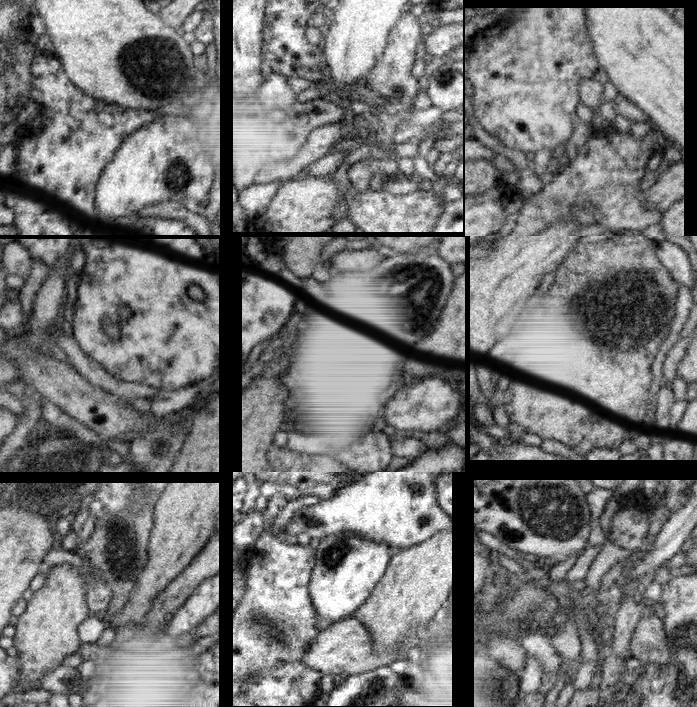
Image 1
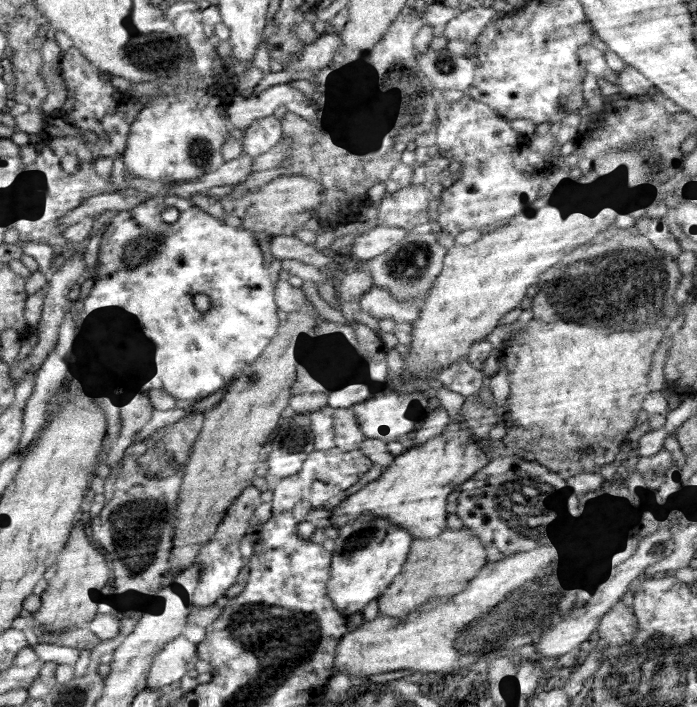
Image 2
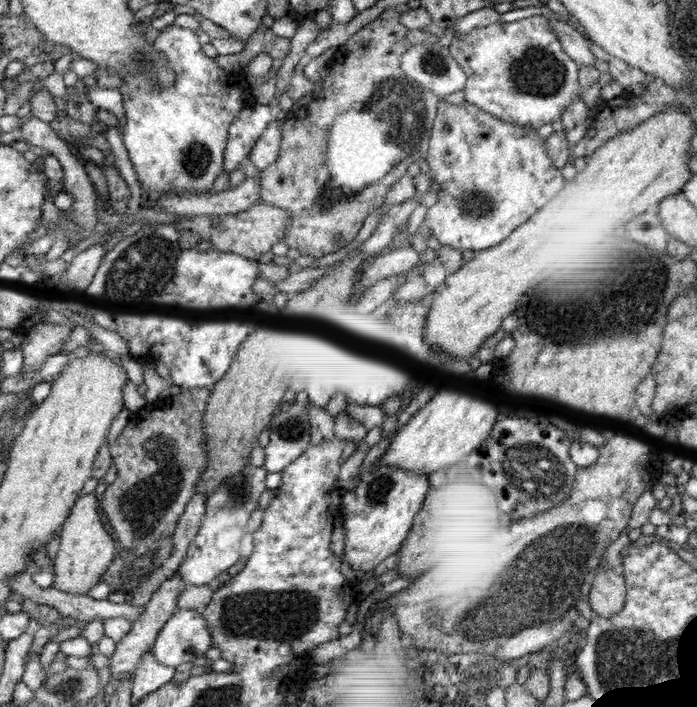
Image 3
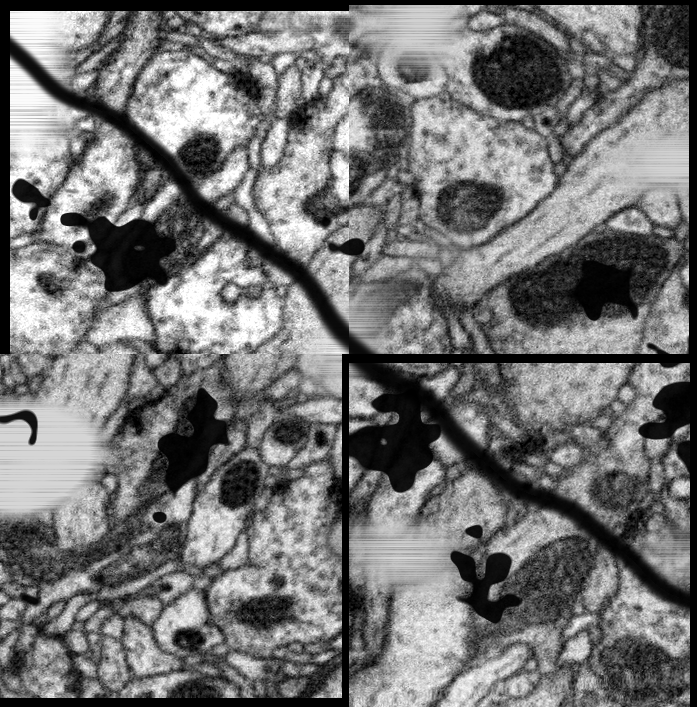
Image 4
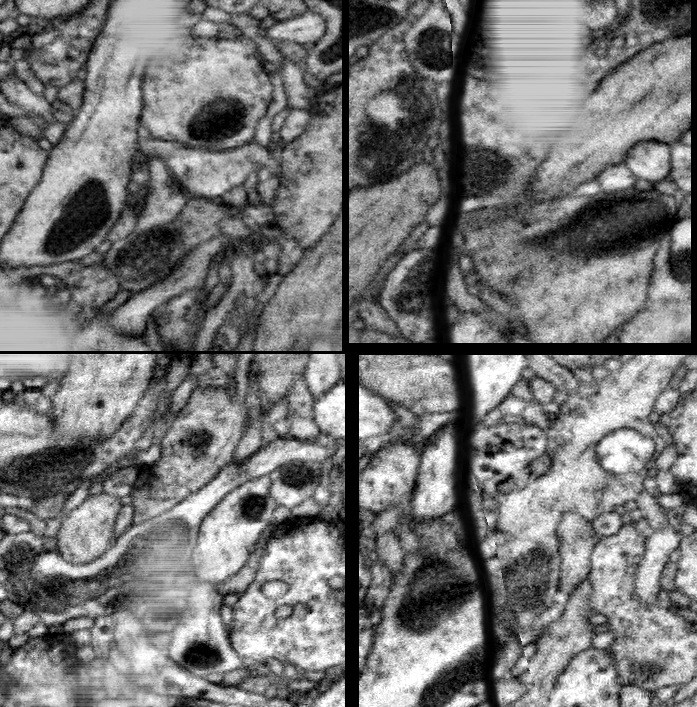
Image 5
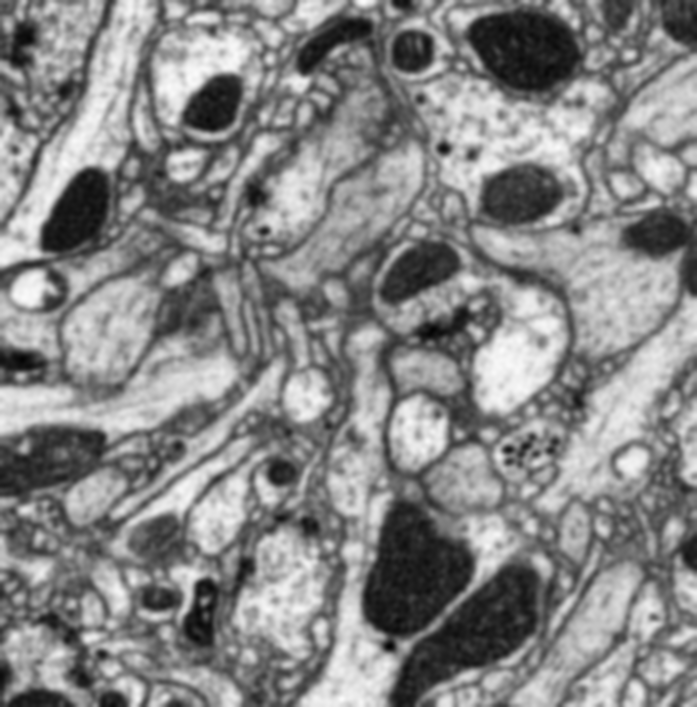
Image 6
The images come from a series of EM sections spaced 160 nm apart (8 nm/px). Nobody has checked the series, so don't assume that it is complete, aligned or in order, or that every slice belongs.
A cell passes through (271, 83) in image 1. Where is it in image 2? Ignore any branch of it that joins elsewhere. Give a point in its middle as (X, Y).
(242, 111)

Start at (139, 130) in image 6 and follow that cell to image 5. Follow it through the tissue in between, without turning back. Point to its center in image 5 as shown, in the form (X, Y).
(145, 259)

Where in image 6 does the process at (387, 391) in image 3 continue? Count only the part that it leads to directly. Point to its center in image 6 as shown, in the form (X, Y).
(307, 396)

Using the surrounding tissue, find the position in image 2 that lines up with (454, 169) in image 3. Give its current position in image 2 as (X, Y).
(457, 155)

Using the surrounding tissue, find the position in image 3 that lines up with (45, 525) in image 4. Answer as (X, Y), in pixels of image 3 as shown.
(50, 528)

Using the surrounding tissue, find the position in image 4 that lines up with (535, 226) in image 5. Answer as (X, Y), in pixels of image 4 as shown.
(543, 263)

